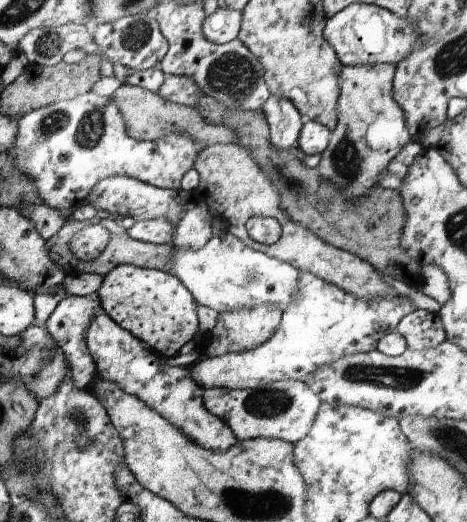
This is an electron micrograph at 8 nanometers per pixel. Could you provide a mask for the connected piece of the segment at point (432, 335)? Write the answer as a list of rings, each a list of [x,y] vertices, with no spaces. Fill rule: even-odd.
[[[417,308],[415,312],[403,317],[396,330],[406,338],[406,346],[411,351],[435,348],[446,340],[441,317],[426,309]]]

